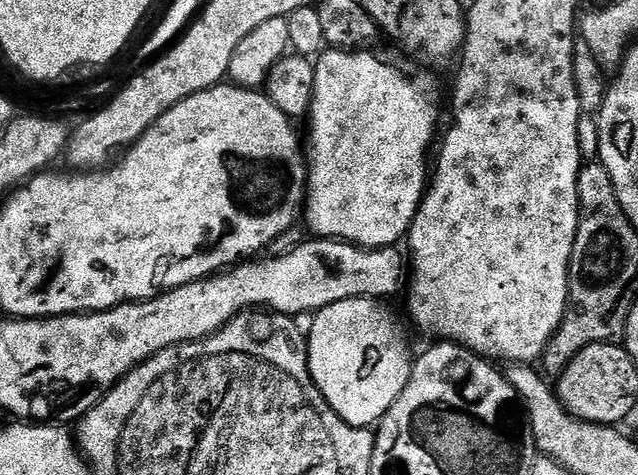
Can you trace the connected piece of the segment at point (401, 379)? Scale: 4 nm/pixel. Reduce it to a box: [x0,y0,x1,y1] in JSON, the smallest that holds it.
[306,298,413,428]

